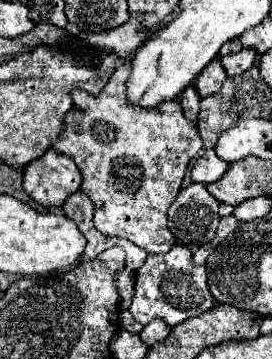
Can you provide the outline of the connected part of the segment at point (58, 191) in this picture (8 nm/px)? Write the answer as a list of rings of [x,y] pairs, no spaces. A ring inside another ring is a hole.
[[[52,148],[46,150],[40,158],[32,160],[24,166],[24,190],[26,194],[42,206],[62,206],[64,200],[80,188],[80,170],[76,168],[74,160],[66,154],[58,154]]]

